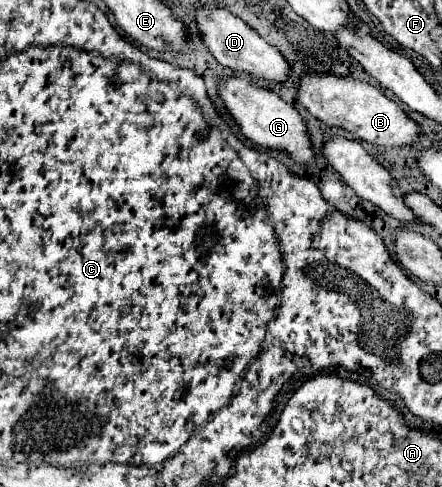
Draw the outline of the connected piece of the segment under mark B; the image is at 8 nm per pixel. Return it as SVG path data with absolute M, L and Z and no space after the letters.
M306 74L298 84L298 102L318 120L330 126L344 128L374 146L414 146L422 136L420 126L394 100L386 98L382 90L374 88L372 84L354 78Z

